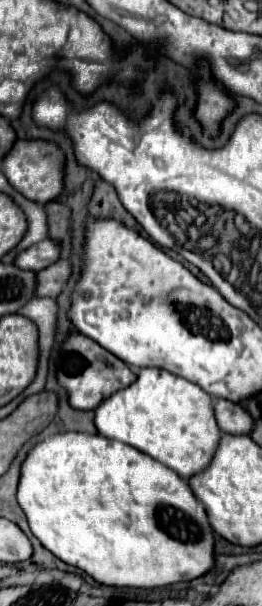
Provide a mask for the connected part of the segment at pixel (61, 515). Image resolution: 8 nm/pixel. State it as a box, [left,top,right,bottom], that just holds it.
[17,431,217,589]

